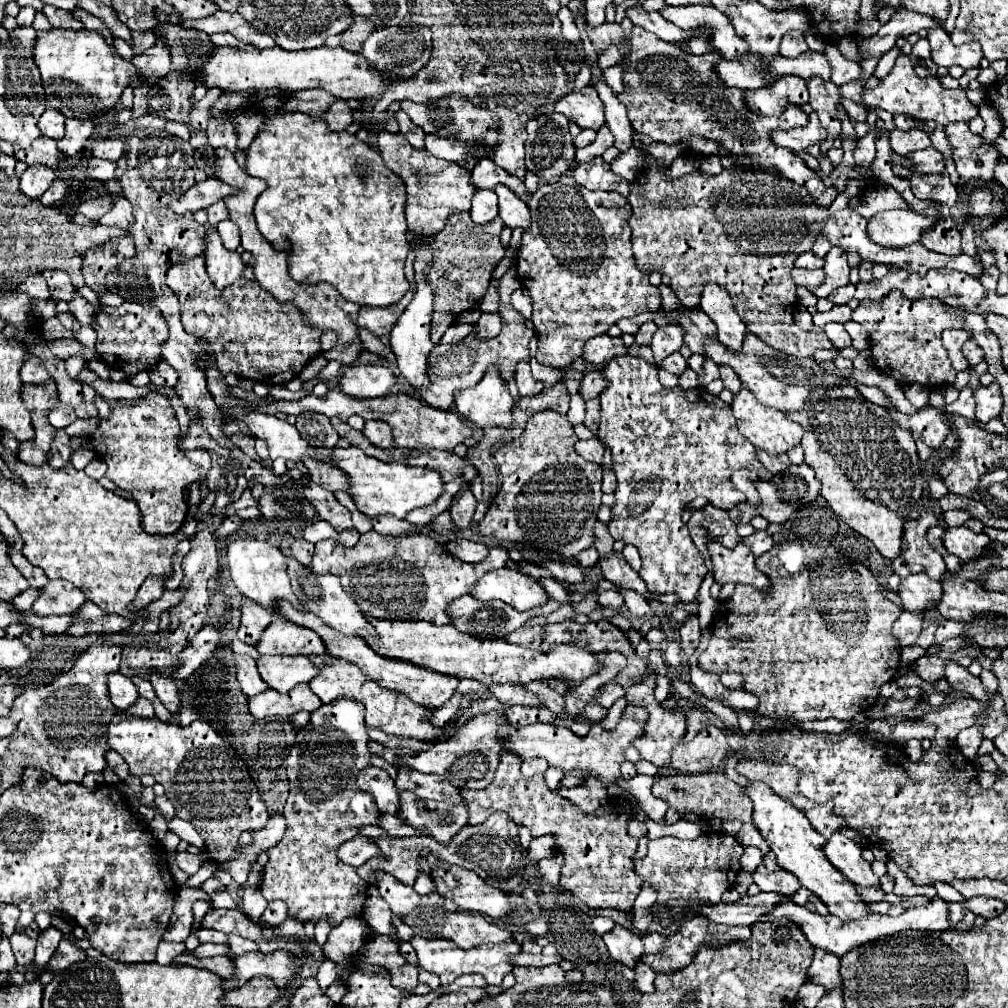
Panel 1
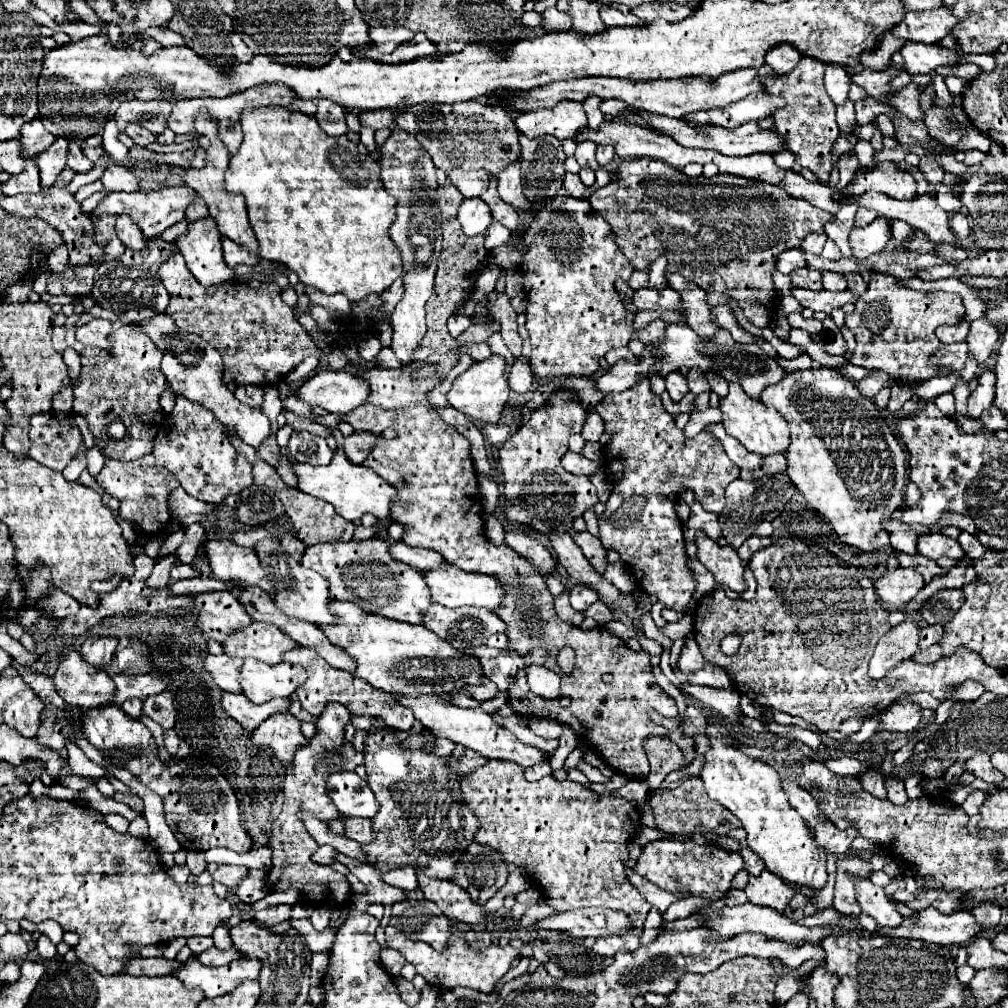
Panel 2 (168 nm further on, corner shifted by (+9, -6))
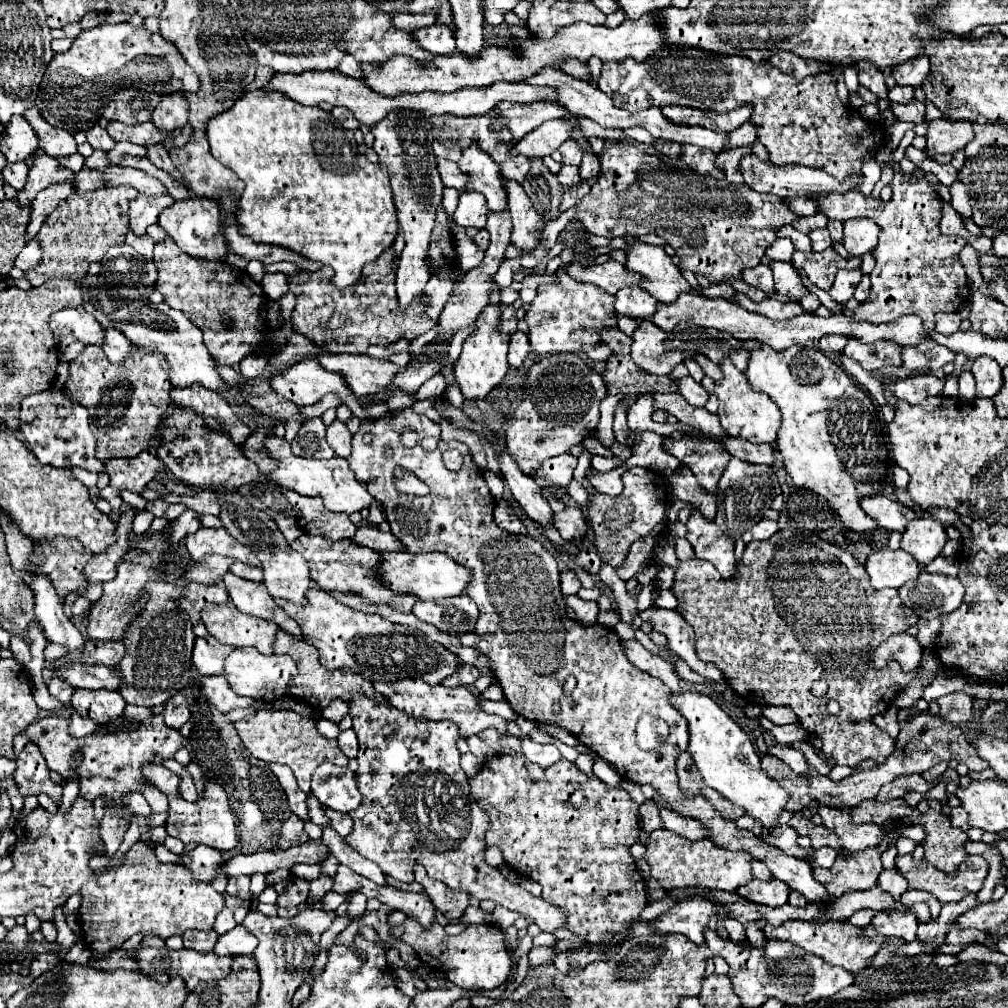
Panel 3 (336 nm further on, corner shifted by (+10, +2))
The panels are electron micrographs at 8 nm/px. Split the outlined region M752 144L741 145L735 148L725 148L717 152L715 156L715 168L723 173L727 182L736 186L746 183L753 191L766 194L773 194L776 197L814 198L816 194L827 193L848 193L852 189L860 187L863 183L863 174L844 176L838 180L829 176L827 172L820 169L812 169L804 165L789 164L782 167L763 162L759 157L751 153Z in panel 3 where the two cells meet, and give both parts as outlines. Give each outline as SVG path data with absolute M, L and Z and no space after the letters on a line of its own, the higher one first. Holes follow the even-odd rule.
M752 144L741 145L735 148L725 148L717 152L715 156L715 168L723 173L727 182L736 186L744 183L743 172L741 172L741 159L752 155Z
M752 154L741 159L741 172L743 172L744 183L753 191L766 194L773 194L776 197L785 199L786 197L814 198L816 194L827 193L848 193L852 189L860 187L863 183L863 174L844 176L838 180L829 176L827 172L820 169L812 169L804 165L789 164L782 167L763 162L759 157Z

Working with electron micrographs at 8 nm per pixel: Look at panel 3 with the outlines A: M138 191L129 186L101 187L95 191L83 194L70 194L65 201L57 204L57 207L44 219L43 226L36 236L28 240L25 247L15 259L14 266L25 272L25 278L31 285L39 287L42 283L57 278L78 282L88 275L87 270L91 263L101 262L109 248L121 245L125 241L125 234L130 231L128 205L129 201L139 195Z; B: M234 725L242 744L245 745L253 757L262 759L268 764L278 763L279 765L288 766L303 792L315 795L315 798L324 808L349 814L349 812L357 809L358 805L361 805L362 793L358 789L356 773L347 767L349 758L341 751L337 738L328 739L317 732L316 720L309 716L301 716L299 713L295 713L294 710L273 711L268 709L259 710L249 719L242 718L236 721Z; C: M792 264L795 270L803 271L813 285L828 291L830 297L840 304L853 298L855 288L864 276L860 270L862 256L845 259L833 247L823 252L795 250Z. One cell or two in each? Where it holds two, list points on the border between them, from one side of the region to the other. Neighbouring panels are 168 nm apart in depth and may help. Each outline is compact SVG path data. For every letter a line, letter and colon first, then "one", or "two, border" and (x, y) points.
A: two, border (36, 236), (41, 247), (40, 261), (26, 271)
B: two, border (346, 766), (340, 766), (329, 761), (323, 762), (312, 773), (309, 785), (310, 792)
C: two, border (859, 269), (841, 268), (835, 274), (832, 285), (828, 290)

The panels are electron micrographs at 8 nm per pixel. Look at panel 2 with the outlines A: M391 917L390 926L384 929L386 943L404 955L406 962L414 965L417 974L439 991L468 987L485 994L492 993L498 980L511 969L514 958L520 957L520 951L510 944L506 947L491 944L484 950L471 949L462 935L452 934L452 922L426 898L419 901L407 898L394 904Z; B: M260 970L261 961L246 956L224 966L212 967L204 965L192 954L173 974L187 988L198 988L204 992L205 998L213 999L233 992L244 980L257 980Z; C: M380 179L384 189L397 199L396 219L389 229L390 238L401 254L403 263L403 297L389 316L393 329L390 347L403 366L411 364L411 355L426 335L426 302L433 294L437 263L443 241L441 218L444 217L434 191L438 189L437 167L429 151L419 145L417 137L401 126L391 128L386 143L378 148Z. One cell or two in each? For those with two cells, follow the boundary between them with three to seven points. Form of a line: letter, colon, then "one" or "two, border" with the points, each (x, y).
A: two, border (390, 926), (395, 926), (410, 938), (426, 942), (437, 950), (443, 949), (453, 935)
B: one
C: one

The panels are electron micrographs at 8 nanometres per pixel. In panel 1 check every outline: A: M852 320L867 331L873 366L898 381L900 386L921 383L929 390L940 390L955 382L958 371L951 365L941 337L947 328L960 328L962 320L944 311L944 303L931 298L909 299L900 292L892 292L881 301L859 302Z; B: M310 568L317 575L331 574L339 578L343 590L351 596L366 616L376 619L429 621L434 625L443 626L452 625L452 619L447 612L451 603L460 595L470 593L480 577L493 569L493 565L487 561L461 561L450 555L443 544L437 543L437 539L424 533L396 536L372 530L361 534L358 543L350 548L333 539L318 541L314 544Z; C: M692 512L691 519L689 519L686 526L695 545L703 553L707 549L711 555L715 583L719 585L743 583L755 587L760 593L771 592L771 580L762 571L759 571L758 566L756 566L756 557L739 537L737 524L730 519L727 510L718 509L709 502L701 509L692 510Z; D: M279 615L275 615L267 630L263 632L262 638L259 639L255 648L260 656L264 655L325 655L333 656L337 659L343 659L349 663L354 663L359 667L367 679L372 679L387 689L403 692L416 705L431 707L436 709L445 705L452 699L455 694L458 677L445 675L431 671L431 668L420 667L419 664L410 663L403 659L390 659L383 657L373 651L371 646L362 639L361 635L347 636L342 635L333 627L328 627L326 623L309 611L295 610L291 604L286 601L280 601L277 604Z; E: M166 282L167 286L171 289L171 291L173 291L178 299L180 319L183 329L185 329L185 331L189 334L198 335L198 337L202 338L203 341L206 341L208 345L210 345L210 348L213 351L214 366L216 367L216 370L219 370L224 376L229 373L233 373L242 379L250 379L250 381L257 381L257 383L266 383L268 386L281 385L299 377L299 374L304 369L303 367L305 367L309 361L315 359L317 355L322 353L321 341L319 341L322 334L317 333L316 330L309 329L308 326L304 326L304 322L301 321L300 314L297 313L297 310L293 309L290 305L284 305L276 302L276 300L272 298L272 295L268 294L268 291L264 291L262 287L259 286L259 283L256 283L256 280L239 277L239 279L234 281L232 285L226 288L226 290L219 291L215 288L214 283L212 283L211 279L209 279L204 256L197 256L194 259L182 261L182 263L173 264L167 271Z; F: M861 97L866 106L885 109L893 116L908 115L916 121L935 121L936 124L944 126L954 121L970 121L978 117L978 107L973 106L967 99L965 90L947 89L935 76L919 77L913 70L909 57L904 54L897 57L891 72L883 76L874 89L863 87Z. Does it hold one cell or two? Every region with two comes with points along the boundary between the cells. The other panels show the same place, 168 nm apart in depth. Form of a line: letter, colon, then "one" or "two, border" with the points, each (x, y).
A: one
B: one
C: two, border (741, 539), (733, 548), (714, 541), (710, 541), (706, 545), (707, 548)
D: two, border (279, 614), (296, 624), (310, 628), (322, 640), (327, 653)
E: one
F: one

